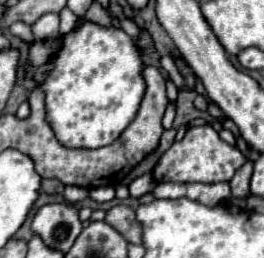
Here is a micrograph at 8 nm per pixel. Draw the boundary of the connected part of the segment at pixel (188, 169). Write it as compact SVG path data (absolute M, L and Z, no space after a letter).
M200 125L192 127L180 141L174 141L168 153L164 153L154 169L152 177L156 183L162 181L172 181L172 183L220 183L220 181L230 181L234 173L246 163L246 157L242 151L236 151L236 147L228 145L226 141L220 139L214 127L210 125Z

